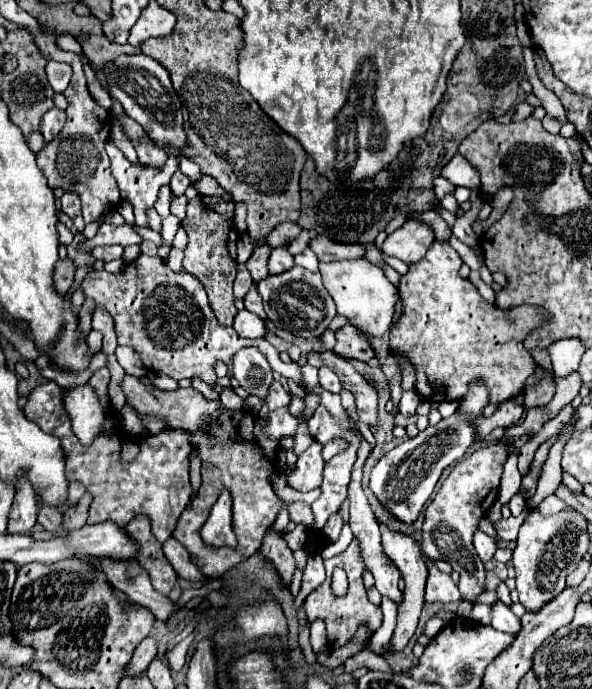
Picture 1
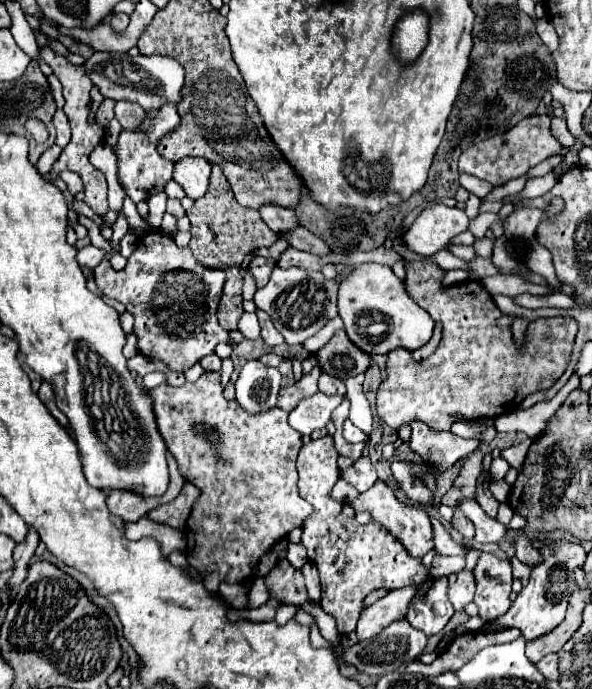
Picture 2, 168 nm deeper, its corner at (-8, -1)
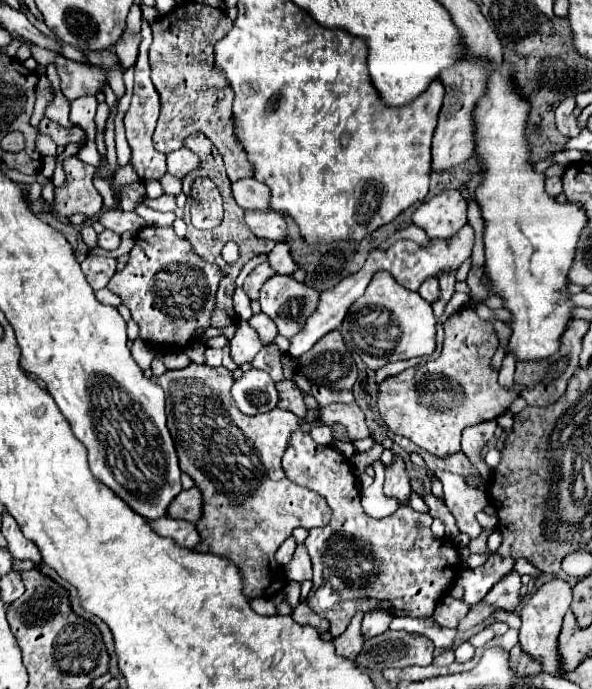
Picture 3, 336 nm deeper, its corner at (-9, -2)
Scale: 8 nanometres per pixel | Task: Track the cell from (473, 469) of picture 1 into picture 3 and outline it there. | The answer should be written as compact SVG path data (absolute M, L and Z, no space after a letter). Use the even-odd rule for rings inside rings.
M511 570L507 578L501 578L489 590L489 594L483 598L483 604L513 612L519 606L519 588L521 588L521 576L515 570Z

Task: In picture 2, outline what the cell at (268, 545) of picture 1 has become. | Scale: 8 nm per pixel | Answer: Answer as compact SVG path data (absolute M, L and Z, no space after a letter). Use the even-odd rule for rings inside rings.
M280 561L264 579L270 589L270 595L278 597L282 603L286 605L310 603L302 571L294 569L288 561Z

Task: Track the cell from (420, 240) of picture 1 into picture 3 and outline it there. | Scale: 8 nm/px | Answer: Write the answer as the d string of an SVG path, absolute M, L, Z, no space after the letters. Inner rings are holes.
M447 190L423 202L413 214L413 224L423 228L429 238L449 238L467 224L465 214L467 200L459 190Z

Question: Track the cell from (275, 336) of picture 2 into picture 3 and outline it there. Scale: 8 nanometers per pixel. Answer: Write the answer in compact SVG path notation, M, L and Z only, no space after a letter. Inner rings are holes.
M271 342L261 348L261 352L255 356L255 360L251 364L255 368L265 370L275 382L281 382L283 380L283 370L281 370L281 362L279 362L281 356L283 356L283 352L279 350L279 346L275 342Z

